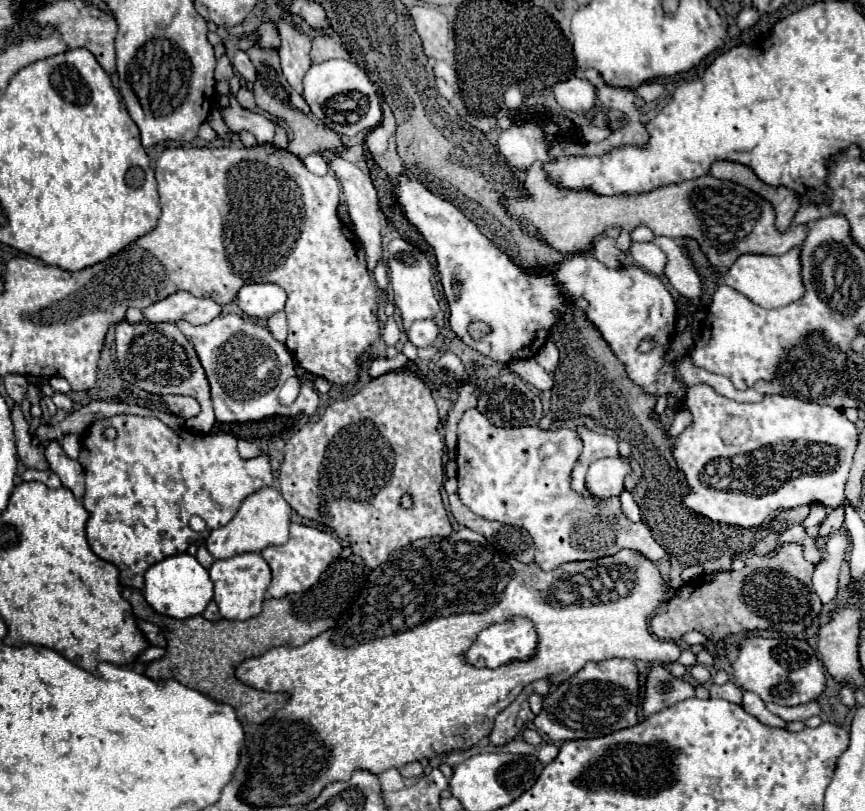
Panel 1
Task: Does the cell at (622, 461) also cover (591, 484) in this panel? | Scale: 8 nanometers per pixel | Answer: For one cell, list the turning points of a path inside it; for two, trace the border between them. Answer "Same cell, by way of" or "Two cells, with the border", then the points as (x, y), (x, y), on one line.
Same cell, by way of (607, 478)

